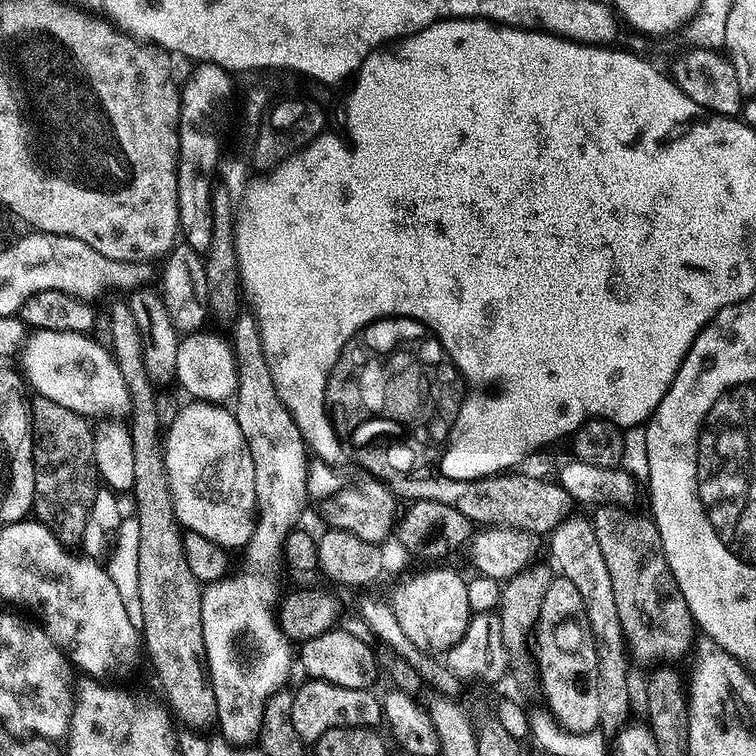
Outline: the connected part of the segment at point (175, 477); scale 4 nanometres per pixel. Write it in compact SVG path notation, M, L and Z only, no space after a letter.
M185 403L174 422L167 425L163 448L169 490L181 529L203 534L205 538L210 538L210 542L218 542L224 548L235 550L243 544L251 545L258 505L254 486L254 462L250 458L246 438L242 438L242 430L235 415L229 409L227 412L226 408L217 403Z

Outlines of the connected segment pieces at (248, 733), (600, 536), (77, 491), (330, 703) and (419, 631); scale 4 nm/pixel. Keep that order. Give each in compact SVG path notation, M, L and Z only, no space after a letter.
M230 574L222 580L216 580L215 583L207 585L201 594L201 618L202 618L202 638L204 639L203 659L206 661L206 672L210 677L211 688L216 699L216 720L220 724L219 735L237 746L248 746L259 737L260 727L262 726L262 714L268 699L280 689L285 687L288 680L288 671L294 668L294 648L280 626L274 613L274 602L272 606L272 588L260 576L235 576Z
M601 503L593 511L596 513L590 516L614 588L614 601L618 606L624 639L633 657L636 655L640 660L656 660L652 662L676 662L679 656L687 657L694 644L694 621L690 606L686 606L686 598L682 598L682 590L678 590L678 582L668 565L655 520L648 514L639 516L636 512L627 511L630 510L622 504Z
M45 396L31 397L30 415L34 462L32 512L63 545L79 545L92 499L98 491L94 428L88 425L91 423L85 417L74 410L66 410L66 406L58 406L58 402L50 402Z
M305 679L305 684L294 692L294 710L292 721L294 730L298 730L298 738L305 745L312 746L326 730L335 728L370 728L375 729L383 721L381 697L372 688L351 688L350 686L334 686L325 680Z
M428 566L425 572L416 572L396 584L390 603L403 633L420 652L446 654L466 634L466 626L474 613L466 602L468 580L452 568Z

